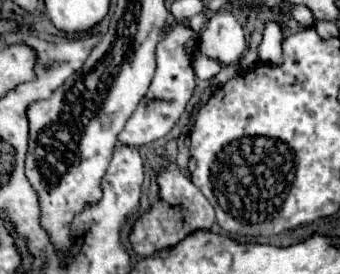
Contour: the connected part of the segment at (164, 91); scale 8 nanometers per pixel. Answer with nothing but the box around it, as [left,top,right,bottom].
[119,24,197,146]

